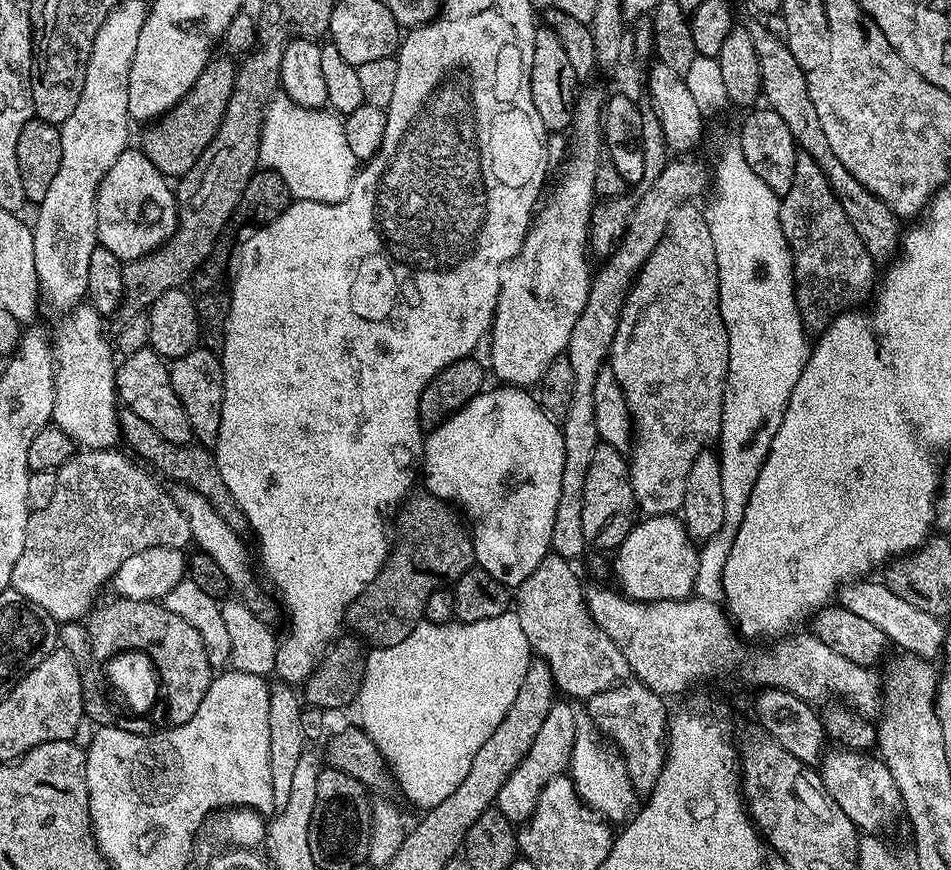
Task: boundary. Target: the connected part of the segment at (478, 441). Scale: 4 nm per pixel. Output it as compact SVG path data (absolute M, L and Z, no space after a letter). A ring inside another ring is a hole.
M515 386L495 387L496 388L489 387L487 390L479 392L473 400L466 402L466 406L459 408L454 415L449 416L447 420L443 420L438 427L431 429L431 431L423 437L422 465L424 464L424 484L428 487L425 488L427 495L436 496L439 500L445 502L455 502L458 508L458 503L460 503L461 509L459 508L459 511L462 513L463 519L470 529L472 555L475 563L485 571L490 578L494 578L502 584L504 588L515 590L519 588L522 582L526 582L526 578L530 578L530 574L534 574L534 570L538 570L540 563L550 555L552 531L554 530L554 510L558 510L558 494L562 494L564 434L561 425L550 422L550 418L546 418L546 414L542 414L536 397L531 391Z

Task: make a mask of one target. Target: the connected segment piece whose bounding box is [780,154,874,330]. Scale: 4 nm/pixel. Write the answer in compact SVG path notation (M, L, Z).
M797 155L794 182L780 202L780 221L792 251L800 317L809 329L823 329L837 313L855 305L852 303L873 287L874 261L866 246L862 246L862 238L854 234L850 218L846 218L814 158Z

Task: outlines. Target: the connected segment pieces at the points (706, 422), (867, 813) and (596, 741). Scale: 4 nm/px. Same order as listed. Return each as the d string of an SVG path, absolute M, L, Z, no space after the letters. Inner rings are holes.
M685 202L670 218L662 242L642 266L640 275L624 300L614 334L610 367L632 415L634 443L630 448L628 477L634 490L636 507L644 516L671 516L679 513L686 494L686 478L694 458L720 434L724 405L724 383L728 373L728 335L720 313L718 262L714 242L703 211Z
M837 747L835 751L825 751L818 764L820 781L826 786L826 794L830 794L830 798L842 806L842 814L846 814L846 818L850 818L850 822L861 833L875 833L875 828L882 827L896 811L901 811L898 786L883 760L875 755L842 747Z
M582 710L577 711L575 716L575 740L571 750L568 774L581 801L593 813L610 822L613 822L612 820L622 822L627 819L636 798L629 772L619 755L605 743L593 720Z

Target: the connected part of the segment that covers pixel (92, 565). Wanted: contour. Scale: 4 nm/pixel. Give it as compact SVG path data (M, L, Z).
M120 450L77 451L56 472L58 486L54 489L53 500L51 500L48 505L42 506L42 510L33 512L28 517L28 525L26 526L26 546L22 546L22 554L18 554L18 562L14 562L10 588L11 591L25 596L30 602L42 606L42 610L46 610L46 614L50 614L57 622L83 621L85 617L93 611L94 603L92 604L92 599L99 594L100 587L102 587L103 584L105 587L105 585L111 581L112 576L116 573L118 568L122 566L122 562L126 562L126 558L132 557L133 554L138 554L142 550L150 550L154 546L178 548L181 550L189 547L192 538L192 535L190 534L190 526L186 522L182 510L174 502L171 491L165 490L165 492L163 492L163 490L156 485L154 477L147 476L147 474L143 472L145 469L141 467L135 459L129 458L123 451L121 452L122 453L120 453Z

